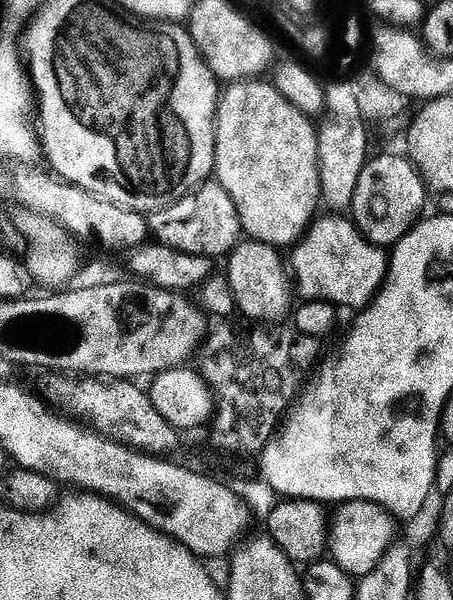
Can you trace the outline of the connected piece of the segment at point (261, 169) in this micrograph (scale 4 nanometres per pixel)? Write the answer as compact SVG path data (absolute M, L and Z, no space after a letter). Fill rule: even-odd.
M268 80L235 81L226 89L229 90L220 94L214 121L215 181L235 203L246 238L274 247L293 245L297 240L298 244L314 224L321 201L321 171L317 156L318 130L312 125L314 122L299 107L293 106Z

